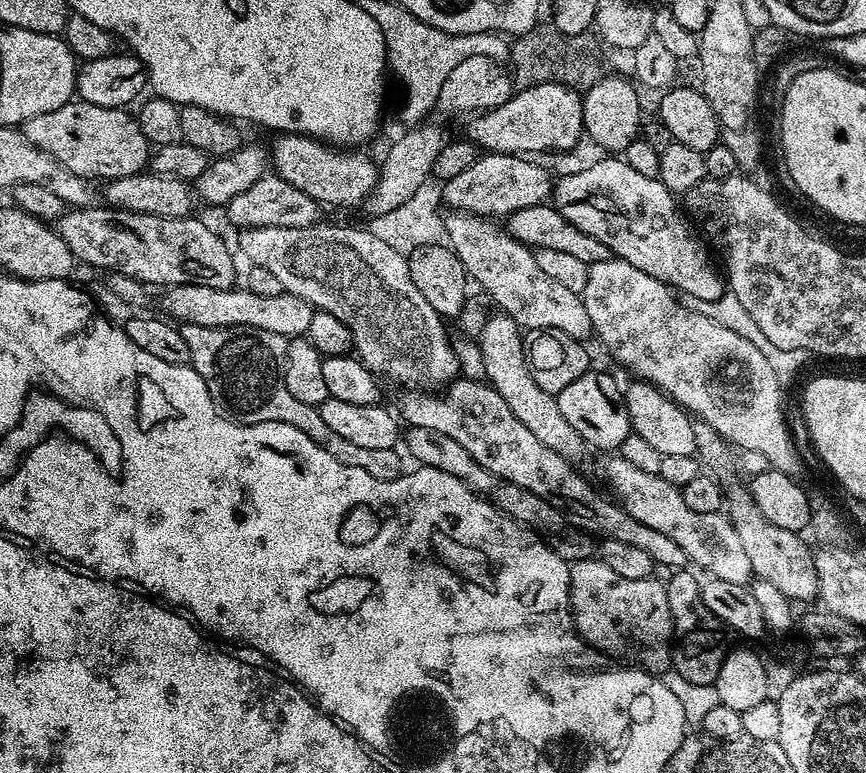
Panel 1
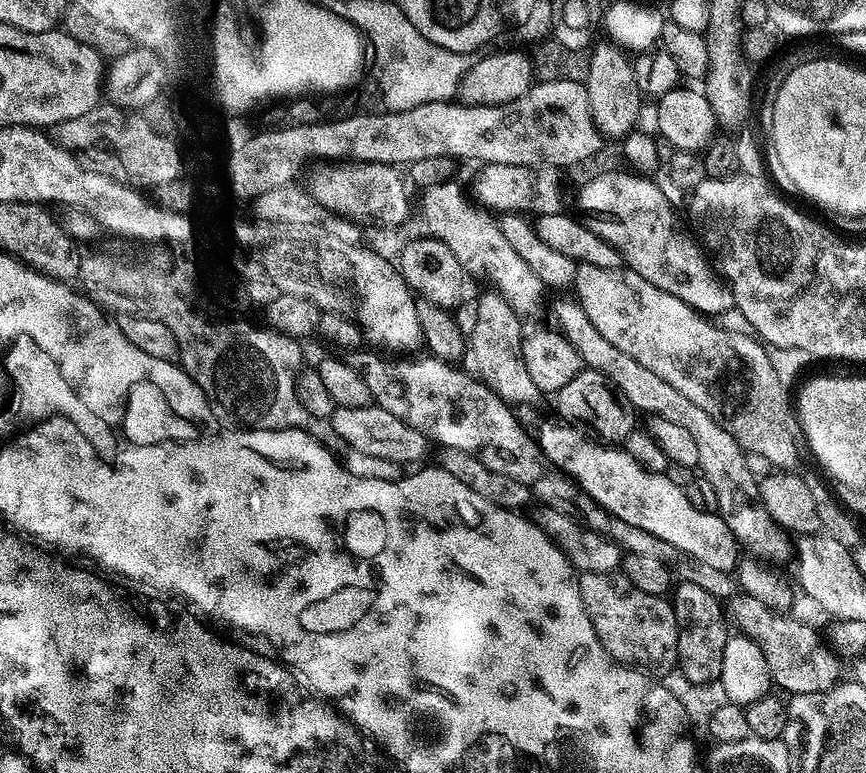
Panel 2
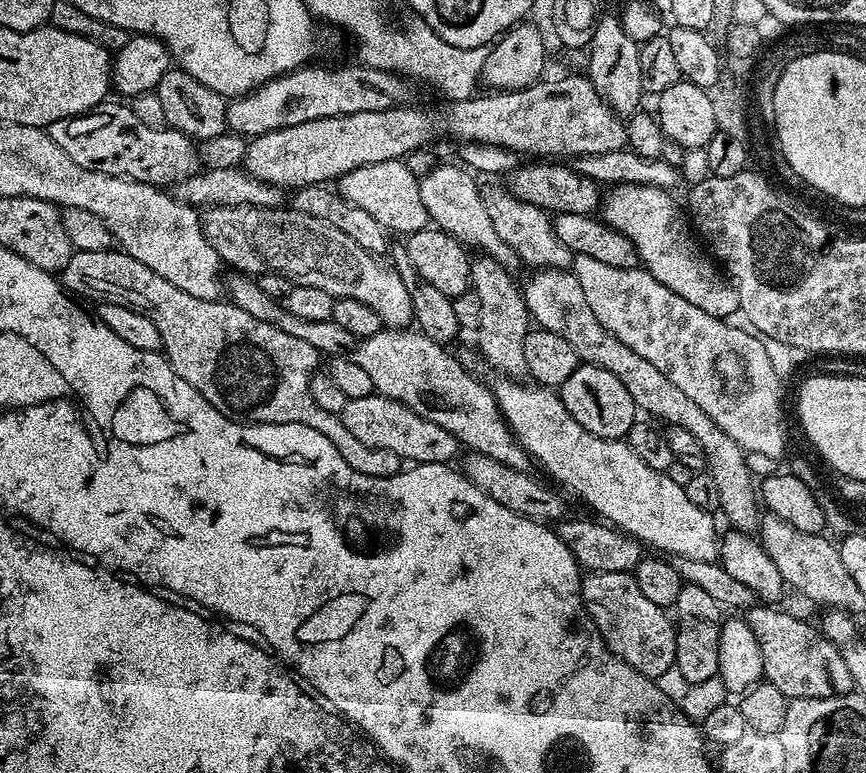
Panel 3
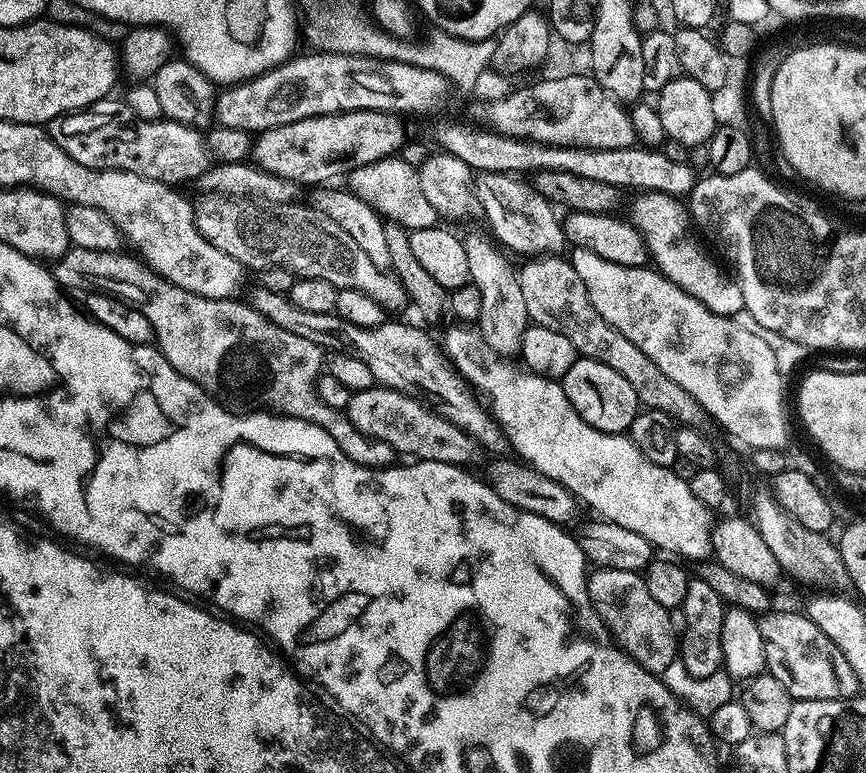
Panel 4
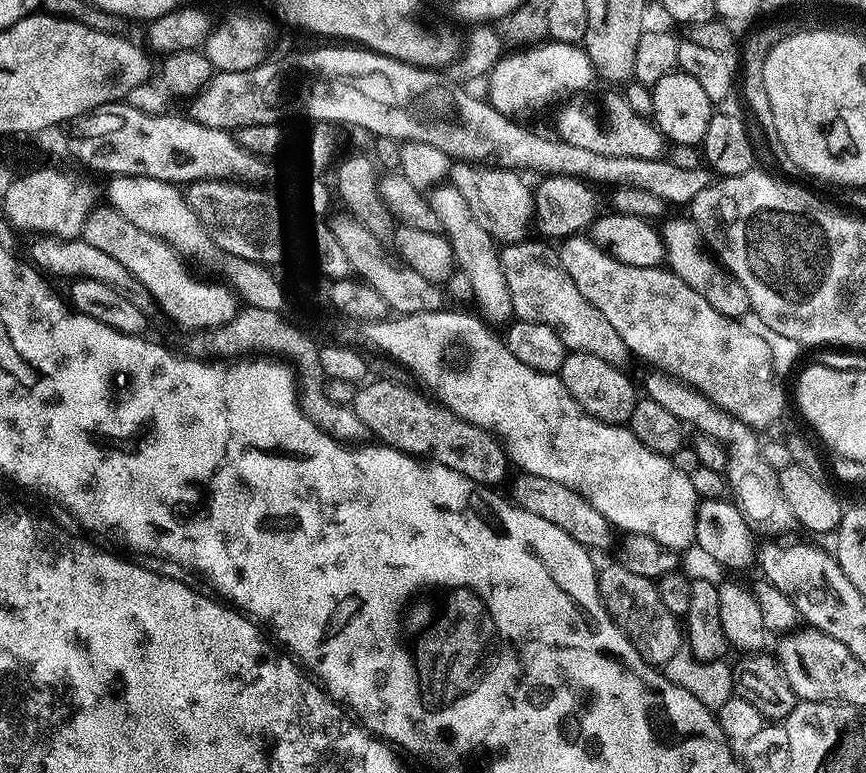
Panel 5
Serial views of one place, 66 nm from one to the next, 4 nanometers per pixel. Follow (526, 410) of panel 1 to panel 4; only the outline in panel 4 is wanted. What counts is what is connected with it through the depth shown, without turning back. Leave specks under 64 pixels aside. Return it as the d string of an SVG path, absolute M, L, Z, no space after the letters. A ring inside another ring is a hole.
M472 232L469 236L465 235L463 241L466 262L470 262L470 283L476 287L478 294L482 294L482 314L478 330L498 356L515 357L520 350L522 334L530 327L517 269L514 264L512 268L511 262L507 260L509 257L497 247L491 235L483 236L480 232Z

